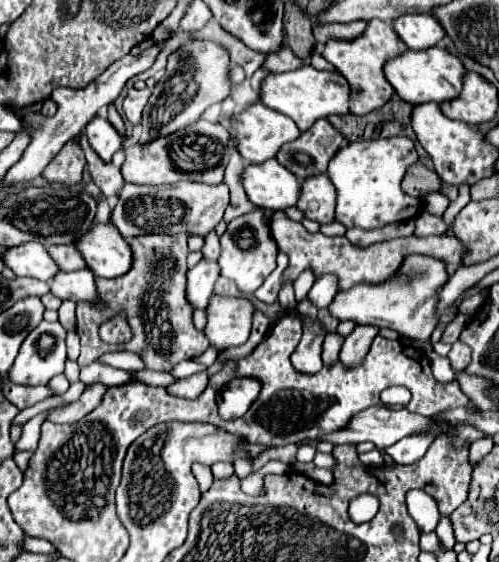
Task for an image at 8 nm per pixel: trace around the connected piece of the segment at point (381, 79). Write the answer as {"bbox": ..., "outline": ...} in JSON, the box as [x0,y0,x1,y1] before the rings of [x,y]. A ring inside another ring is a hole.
{"bbox":[323,20,405,116],"outline":[[[371,20],[367,30],[363,32],[363,36],[359,36],[357,40],[351,40],[351,42],[329,40],[325,44],[323,58],[327,62],[331,62],[347,78],[347,82],[359,90],[359,94],[353,96],[351,102],[349,102],[351,114],[363,116],[367,112],[373,112],[375,108],[381,108],[383,104],[387,104],[387,100],[391,100],[395,90],[391,88],[391,84],[385,78],[383,66],[385,66],[387,60],[401,56],[403,52],[405,52],[405,46],[403,46],[403,42],[399,42],[397,32],[383,20]]]}

